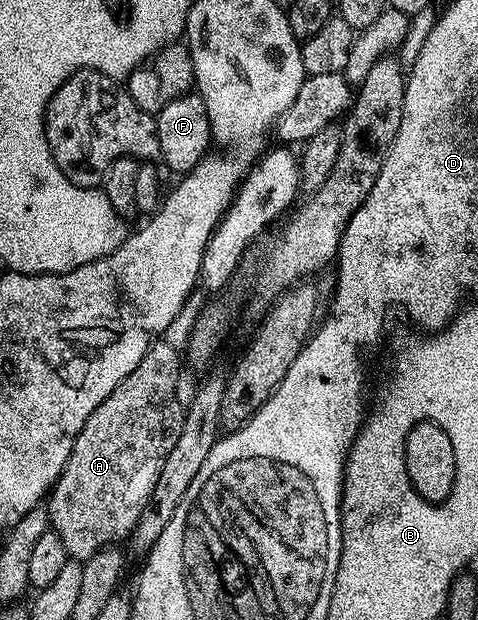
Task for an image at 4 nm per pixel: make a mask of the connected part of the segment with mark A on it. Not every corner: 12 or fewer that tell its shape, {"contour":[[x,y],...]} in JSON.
{"contour":[[157,339],[86,418],[46,500],[71,559],[132,535],[178,434]]}

